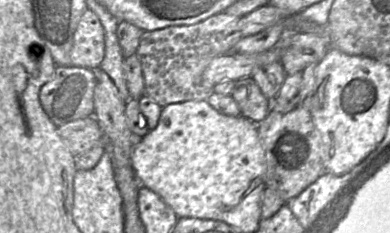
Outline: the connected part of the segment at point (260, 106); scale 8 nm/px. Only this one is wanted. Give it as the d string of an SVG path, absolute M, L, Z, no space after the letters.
M252 77L237 80L231 96L237 102L241 115L253 123L263 121L271 110L272 101L263 95Z

